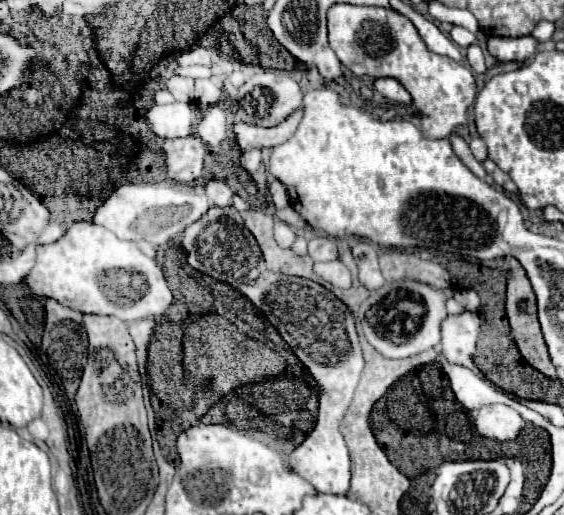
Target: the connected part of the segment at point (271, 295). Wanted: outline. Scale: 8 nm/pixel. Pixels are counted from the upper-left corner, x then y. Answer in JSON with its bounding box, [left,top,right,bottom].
[179,208,363,494]

